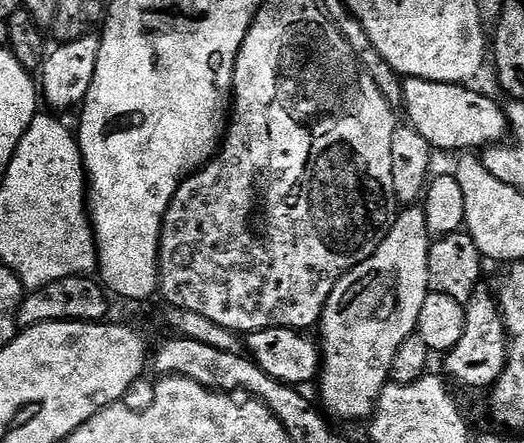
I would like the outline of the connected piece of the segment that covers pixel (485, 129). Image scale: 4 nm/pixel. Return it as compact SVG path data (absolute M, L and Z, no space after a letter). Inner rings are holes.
M407 79L402 85L401 103L406 104L409 127L415 128L429 142L431 149L443 148L453 154L463 150L482 150L489 145L503 143L508 136L508 121L503 105L472 89L461 84Z

